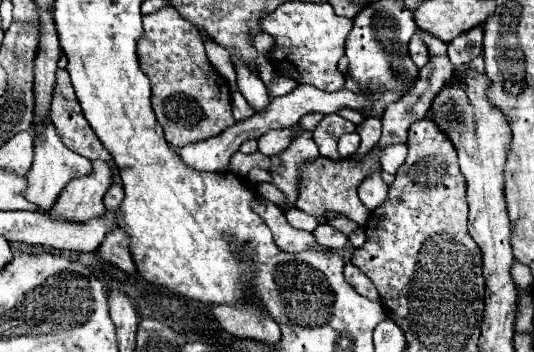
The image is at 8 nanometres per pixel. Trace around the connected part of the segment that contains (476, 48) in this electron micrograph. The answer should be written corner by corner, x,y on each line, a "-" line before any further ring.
477,26
465,32
463,36
457,36
455,40
451,40
447,54
453,66
461,66
481,56
481,52
483,52
483,26

